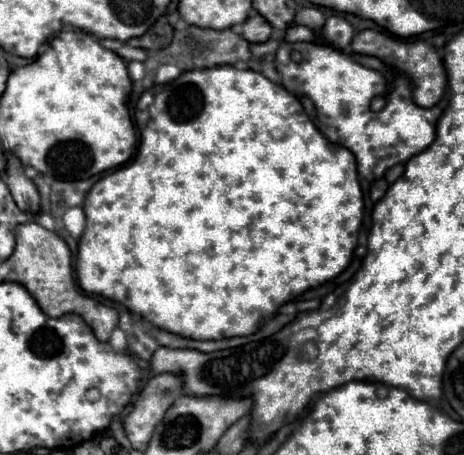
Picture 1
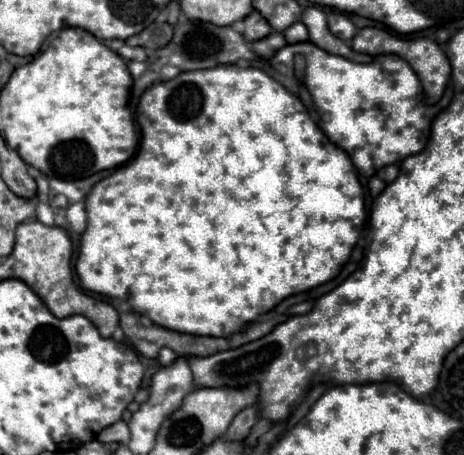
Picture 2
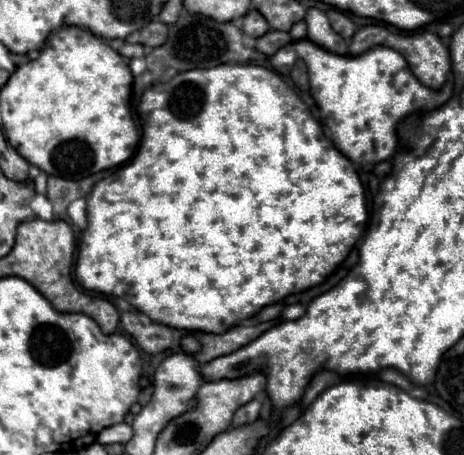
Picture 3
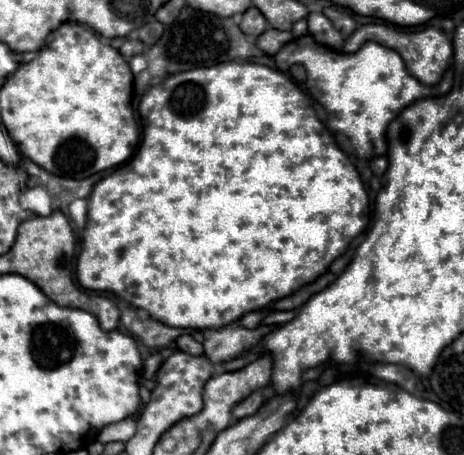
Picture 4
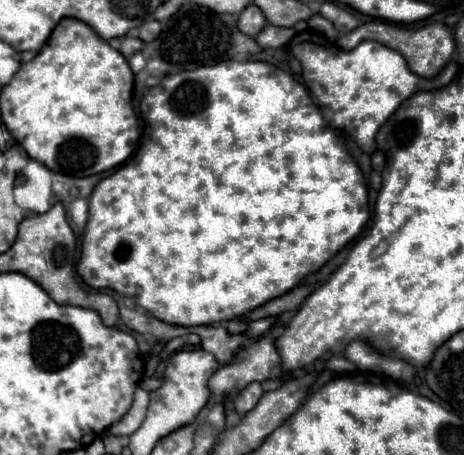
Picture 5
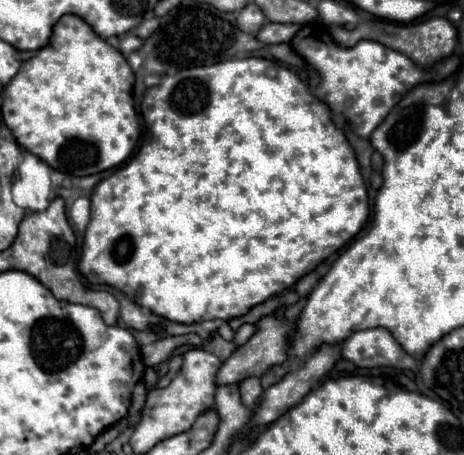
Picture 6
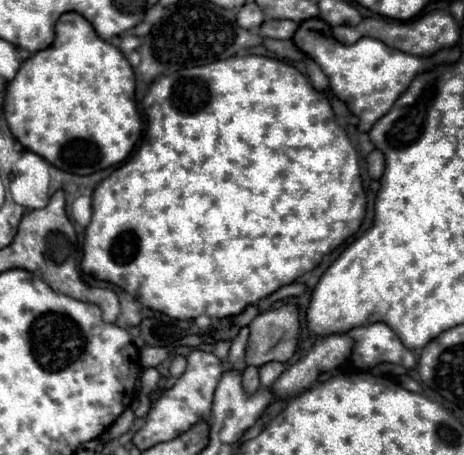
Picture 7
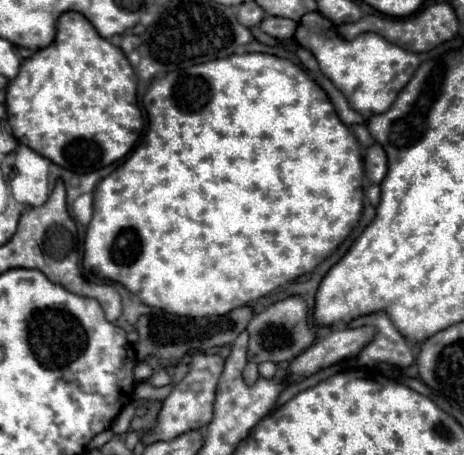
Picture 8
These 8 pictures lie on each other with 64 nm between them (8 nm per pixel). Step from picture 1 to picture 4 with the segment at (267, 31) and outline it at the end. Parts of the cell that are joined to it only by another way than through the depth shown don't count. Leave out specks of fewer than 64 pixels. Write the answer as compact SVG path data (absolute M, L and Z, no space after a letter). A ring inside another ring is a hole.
M250 6L244 14L242 14L242 24L240 24L240 30L248 36L260 36L264 30L268 28L268 22L266 18L260 14L258 8Z

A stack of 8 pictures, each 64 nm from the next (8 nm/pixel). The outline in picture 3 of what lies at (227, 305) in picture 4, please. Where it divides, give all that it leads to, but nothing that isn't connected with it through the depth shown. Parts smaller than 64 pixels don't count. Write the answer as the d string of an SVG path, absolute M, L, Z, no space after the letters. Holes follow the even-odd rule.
M220 64L214 68L178 72L170 82L150 86L140 100L138 118L142 124L142 144L138 154L114 174L102 178L88 196L88 228L82 234L76 280L82 288L108 296L120 296L136 310L148 314L154 322L206 334L224 334L236 322L256 316L264 306L282 301L286 296L300 294L322 284L356 244L366 224L366 200L360 178L352 162L334 148L322 126L306 112L306 104L296 92L272 70L254 64Z

